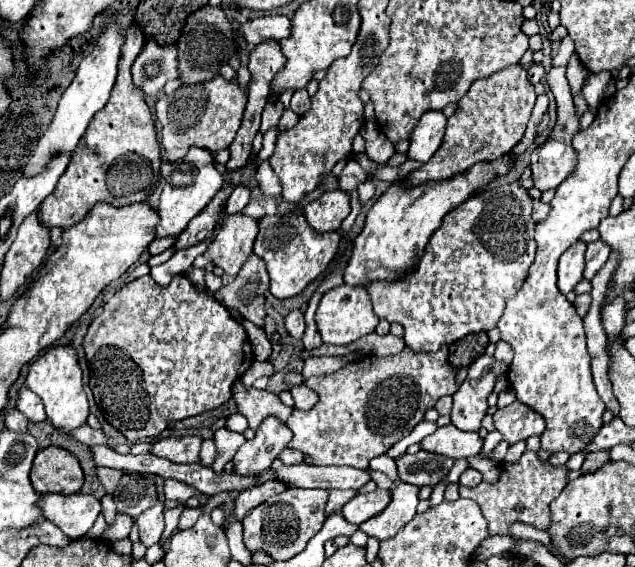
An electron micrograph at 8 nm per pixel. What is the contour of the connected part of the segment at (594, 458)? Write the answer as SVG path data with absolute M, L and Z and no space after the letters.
M600 450L600 452L588 452L586 454L586 460L582 464L582 474L588 474L588 472L594 472L598 468L602 468L602 464L608 462L608 452Z

